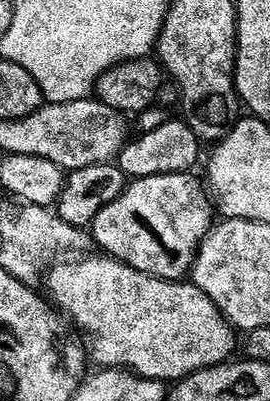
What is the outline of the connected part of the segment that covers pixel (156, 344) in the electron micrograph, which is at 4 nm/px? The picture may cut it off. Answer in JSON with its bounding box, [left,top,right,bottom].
[48,252,239,380]

